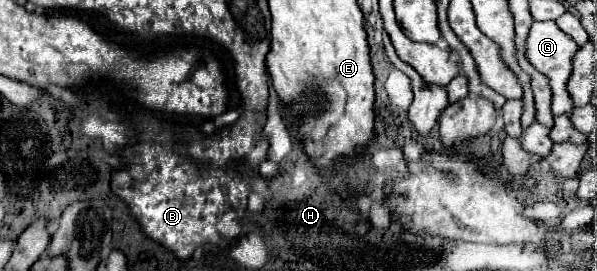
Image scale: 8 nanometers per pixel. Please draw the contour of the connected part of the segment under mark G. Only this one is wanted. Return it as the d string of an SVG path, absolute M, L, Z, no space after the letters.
M533 21L529 35L525 39L525 57L539 73L543 73L549 79L549 87L553 93L553 101L551 101L553 115L569 113L569 109L573 109L573 101L567 93L567 79L571 75L571 63L573 63L573 55L577 49L579 49L577 43L573 43L573 39L569 35L565 35L555 25L555 21Z

